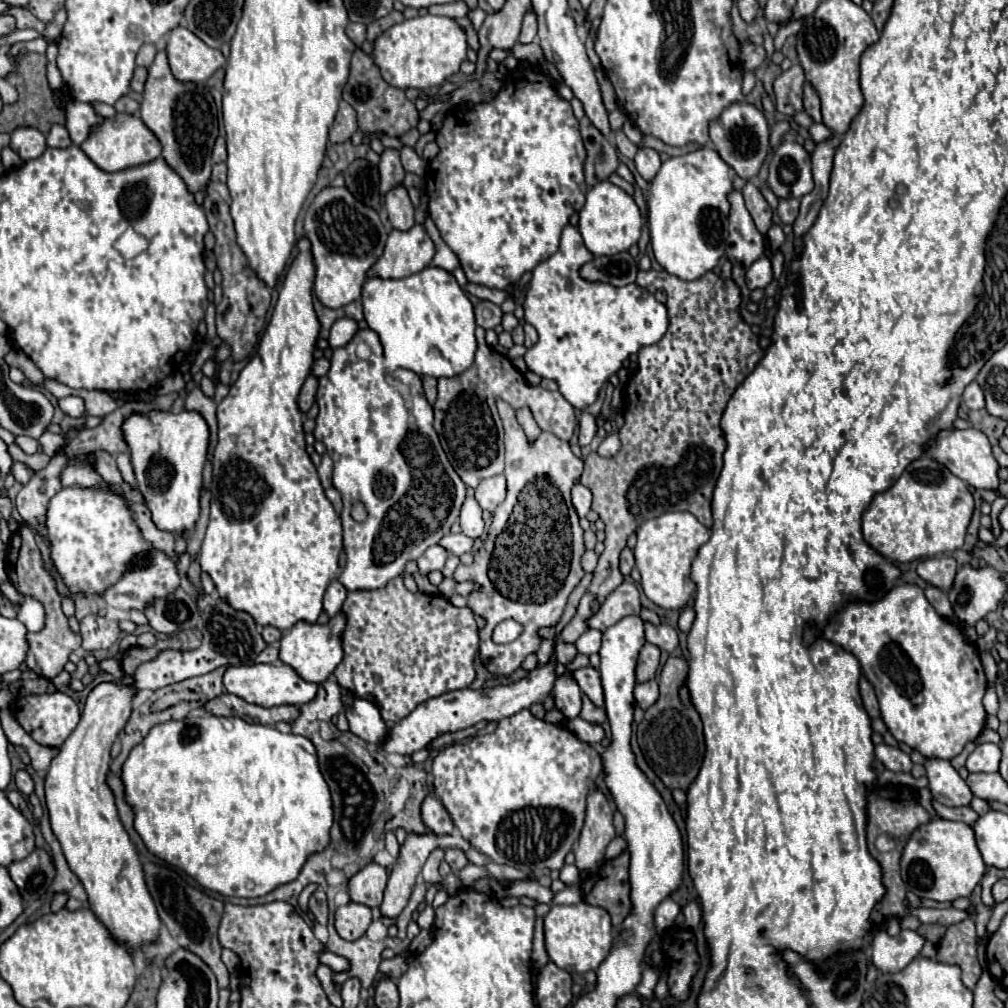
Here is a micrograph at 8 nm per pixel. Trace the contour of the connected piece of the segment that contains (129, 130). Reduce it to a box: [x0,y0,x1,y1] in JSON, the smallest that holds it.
[81,112,161,172]

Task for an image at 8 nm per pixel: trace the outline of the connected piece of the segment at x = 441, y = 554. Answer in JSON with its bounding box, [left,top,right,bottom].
[417,544,449,574]

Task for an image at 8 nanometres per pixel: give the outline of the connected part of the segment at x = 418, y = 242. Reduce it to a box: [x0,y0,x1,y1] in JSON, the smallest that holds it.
[369,224,435,278]

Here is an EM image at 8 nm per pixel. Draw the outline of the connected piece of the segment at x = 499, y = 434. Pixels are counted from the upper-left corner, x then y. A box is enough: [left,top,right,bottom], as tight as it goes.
[433,328,575,488]

